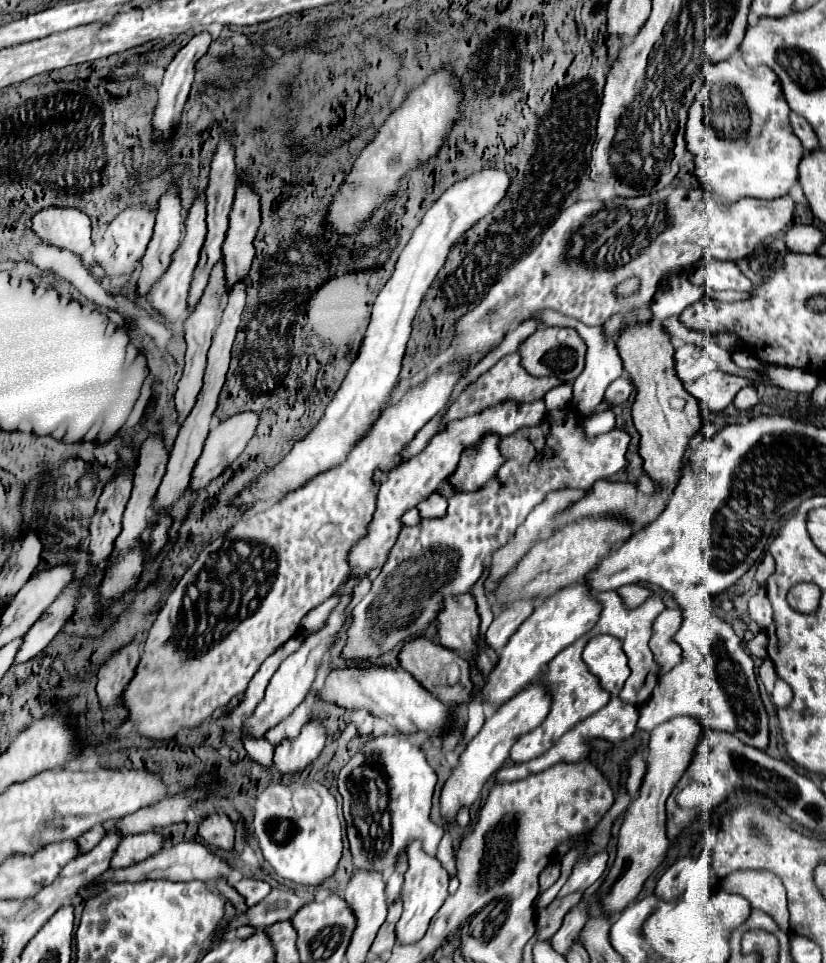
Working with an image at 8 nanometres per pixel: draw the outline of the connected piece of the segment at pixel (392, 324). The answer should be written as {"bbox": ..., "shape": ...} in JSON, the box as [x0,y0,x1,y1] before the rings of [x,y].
{"bbox":[234,170,510,504],"shape":[[[482,170],[468,180],[462,180],[448,188],[424,214],[420,226],[414,230],[410,242],[406,244],[404,252],[396,262],[396,270],[378,294],[372,310],[372,320],[362,342],[360,354],[354,360],[348,376],[344,378],[342,386],[338,388],[336,396],[328,404],[322,420],[310,434],[298,440],[292,452],[270,472],[260,474],[240,496],[234,500],[236,504],[254,504],[256,500],[268,498],[282,498],[286,492],[302,486],[310,478],[314,478],[322,470],[330,470],[332,466],[340,464],[352,446],[366,434],[372,424],[372,414],[380,410],[390,396],[398,374],[402,356],[406,350],[406,342],[412,332],[412,320],[420,310],[420,302],[430,288],[432,280],[440,272],[446,262],[446,256],[452,244],[466,232],[474,222],[484,218],[494,210],[494,206],[506,196],[510,186],[510,178],[502,170]]]}

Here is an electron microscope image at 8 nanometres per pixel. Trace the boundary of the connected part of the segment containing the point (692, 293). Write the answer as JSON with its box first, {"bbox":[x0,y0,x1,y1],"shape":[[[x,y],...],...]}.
{"bbox":[650,276,704,318],"shape":[[[674,276],[658,288],[650,308],[654,312],[654,318],[674,316],[674,314],[682,314],[686,306],[698,302],[698,298],[702,296],[704,296],[702,288],[690,284],[684,276]]]}

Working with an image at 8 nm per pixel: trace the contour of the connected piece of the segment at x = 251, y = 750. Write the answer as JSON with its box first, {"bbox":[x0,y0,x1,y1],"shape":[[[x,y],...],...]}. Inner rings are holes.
{"bbox":[242,738,274,768],"shape":[[[248,738],[248,740],[242,740],[242,744],[244,744],[248,756],[256,764],[260,764],[264,768],[272,768],[272,756],[274,756],[274,752],[272,752],[272,746],[270,746],[268,740],[250,740]]]}

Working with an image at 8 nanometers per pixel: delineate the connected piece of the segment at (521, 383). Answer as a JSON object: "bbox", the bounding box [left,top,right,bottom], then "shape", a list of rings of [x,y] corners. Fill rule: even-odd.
{"bbox":[440,354,562,428],"shape":[[[508,354],[504,358],[500,358],[488,372],[484,372],[482,376],[478,376],[478,380],[474,380],[472,384],[466,386],[466,390],[458,396],[458,400],[448,408],[448,412],[442,416],[440,420],[440,428],[446,426],[446,422],[452,422],[454,418],[468,418],[474,414],[480,414],[482,410],[488,410],[490,406],[496,406],[498,402],[532,402],[532,398],[542,398],[546,396],[546,390],[560,386],[562,380],[554,378],[554,376],[546,376],[546,378],[534,378],[530,376],[526,370],[522,370],[520,366],[520,356],[518,354]]]}

